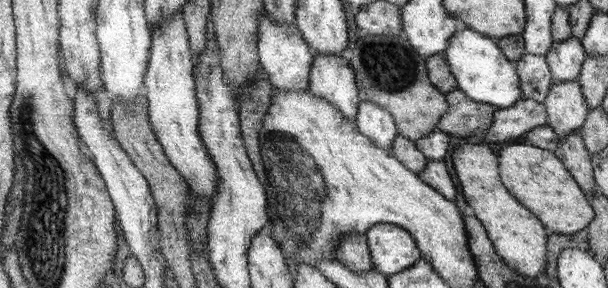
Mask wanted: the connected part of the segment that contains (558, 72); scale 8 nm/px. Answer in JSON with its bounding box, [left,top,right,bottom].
[547,36,587,84]

